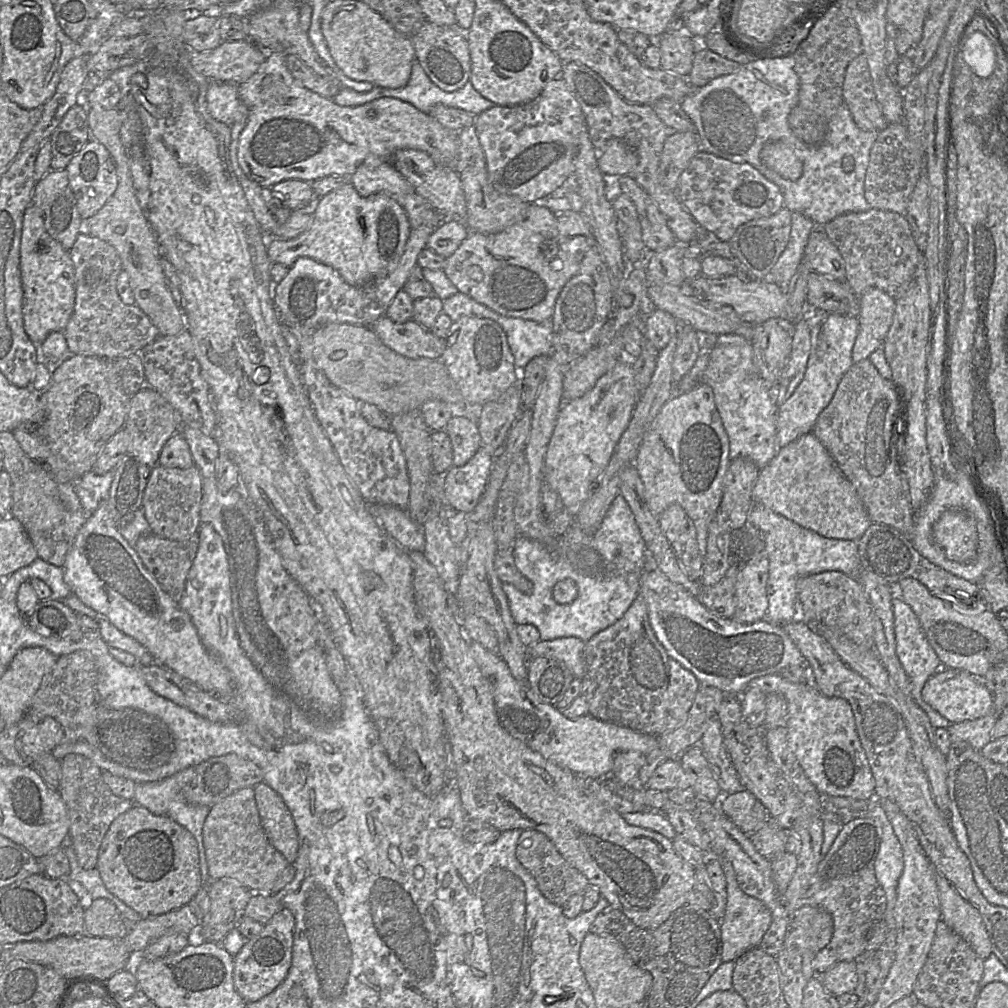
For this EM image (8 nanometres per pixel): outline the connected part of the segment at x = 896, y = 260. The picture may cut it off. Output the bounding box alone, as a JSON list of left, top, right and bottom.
[821,208,924,300]

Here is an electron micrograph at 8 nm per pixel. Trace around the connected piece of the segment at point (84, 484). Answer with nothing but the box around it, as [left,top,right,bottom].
[74,469,114,515]

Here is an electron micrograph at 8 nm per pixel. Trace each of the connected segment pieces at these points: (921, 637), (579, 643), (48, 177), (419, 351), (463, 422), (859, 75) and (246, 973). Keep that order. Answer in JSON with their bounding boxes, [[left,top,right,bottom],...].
[[892,592,952,728],[526,637,585,679],[32,171,82,251],[371,315,445,359],[444,414,481,466],[842,54,888,132],[234,907,295,1002]]

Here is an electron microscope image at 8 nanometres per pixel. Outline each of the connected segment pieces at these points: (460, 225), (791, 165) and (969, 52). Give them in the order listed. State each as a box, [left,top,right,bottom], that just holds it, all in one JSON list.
[[426,219,469,258],[760,141,803,180],[963,33,997,78]]

